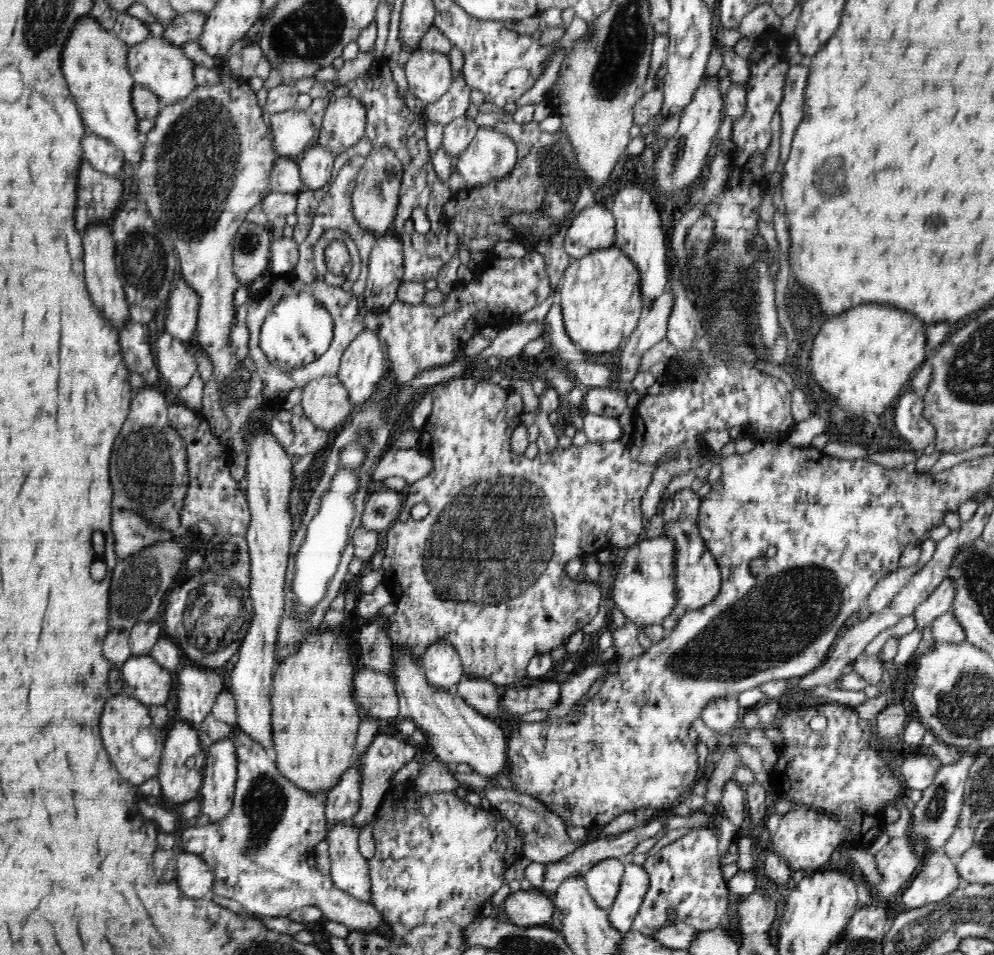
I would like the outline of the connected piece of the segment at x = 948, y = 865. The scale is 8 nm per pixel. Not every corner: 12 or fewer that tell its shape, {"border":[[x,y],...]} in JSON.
{"border":[[945,854],[924,859],[901,897],[907,909],[945,900],[963,885]]}

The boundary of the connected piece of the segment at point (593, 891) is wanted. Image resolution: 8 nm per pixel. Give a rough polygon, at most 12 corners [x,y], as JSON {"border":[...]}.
{"border":[[625,861],[598,862],[584,875],[600,909],[614,905]]}

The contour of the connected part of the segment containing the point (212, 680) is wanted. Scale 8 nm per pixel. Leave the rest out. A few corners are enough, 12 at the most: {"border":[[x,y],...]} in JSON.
{"border":[[215,670],[178,673],[178,716],[202,733],[227,685]]}

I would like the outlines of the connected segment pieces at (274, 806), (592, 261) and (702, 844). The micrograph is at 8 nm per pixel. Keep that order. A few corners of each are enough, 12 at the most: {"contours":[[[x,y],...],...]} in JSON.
{"contours":[[[235,725],[231,812],[182,832],[211,894],[259,918],[316,906],[391,926],[312,863],[327,794]],[[615,245],[573,259],[557,294],[568,337],[611,359],[644,313]],[[714,827],[647,858],[632,930],[654,939],[666,910],[696,930],[730,914]]]}

